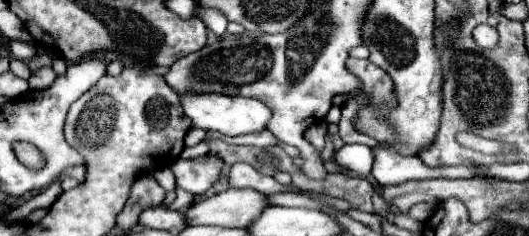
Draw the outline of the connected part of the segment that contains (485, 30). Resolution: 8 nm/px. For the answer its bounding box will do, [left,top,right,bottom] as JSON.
[474,25,498,49]

